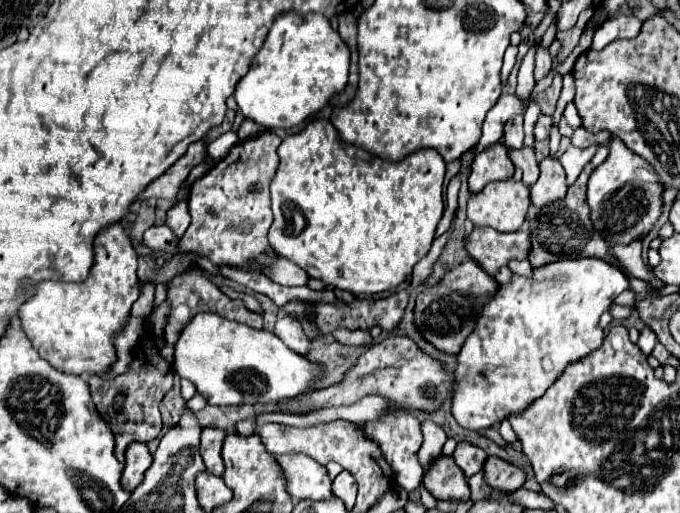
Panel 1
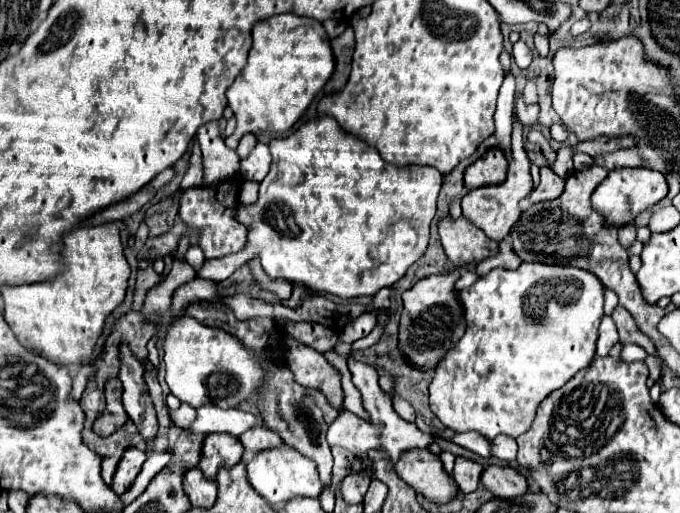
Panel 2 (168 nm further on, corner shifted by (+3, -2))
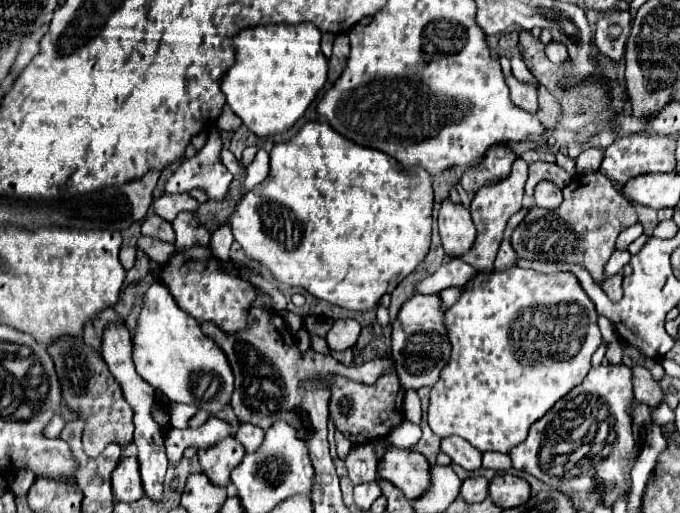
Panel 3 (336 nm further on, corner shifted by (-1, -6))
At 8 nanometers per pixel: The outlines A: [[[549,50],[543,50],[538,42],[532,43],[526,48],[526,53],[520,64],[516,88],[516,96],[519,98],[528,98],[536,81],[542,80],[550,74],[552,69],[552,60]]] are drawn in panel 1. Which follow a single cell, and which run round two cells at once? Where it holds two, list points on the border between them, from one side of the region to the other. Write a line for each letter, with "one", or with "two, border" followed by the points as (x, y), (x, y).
A: two, border (538, 46), (534, 57), (532, 73), (536, 80)

